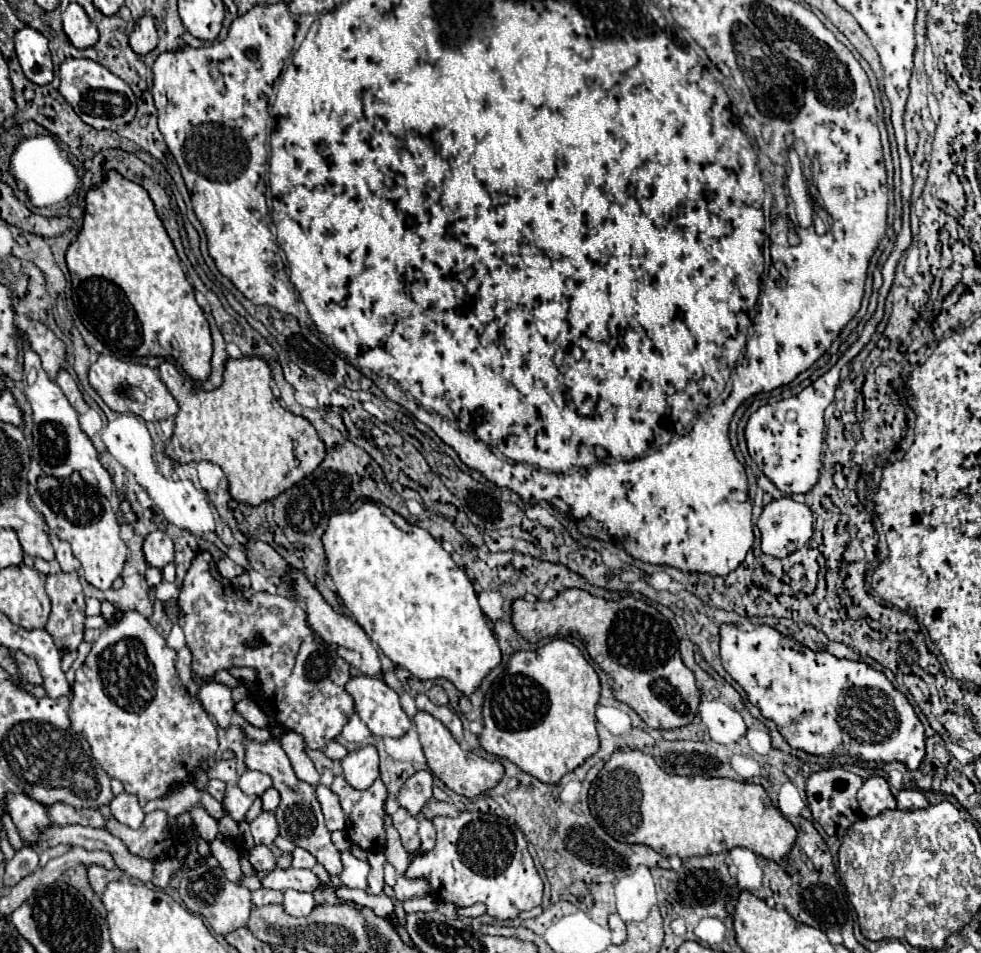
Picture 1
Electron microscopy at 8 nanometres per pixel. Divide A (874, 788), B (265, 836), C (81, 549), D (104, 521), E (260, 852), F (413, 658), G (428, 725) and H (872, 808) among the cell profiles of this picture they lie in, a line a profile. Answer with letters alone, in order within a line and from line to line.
A H
B
C D
E
F
G

